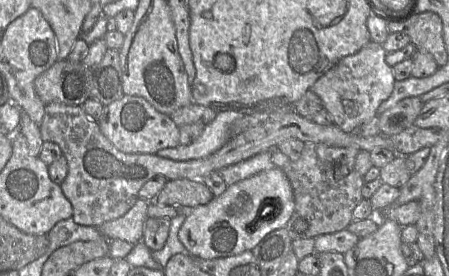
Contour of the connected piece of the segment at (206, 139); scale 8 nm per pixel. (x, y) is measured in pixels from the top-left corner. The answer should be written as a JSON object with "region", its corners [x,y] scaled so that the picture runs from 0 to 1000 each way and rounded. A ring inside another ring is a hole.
{"region":[[[526,399],[483,406],[472,446],[457,453],[448,493],[423,525],[396,525],[388,536],[365,536],[347,558],[390,583],[419,583],[459,572],[503,525],[514,504],[514,453],[539,428],[541,409]]]}

